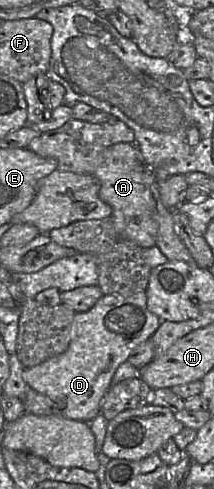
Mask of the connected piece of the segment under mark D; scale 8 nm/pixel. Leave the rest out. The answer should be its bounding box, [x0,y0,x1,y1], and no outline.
[23,291,160,423]

